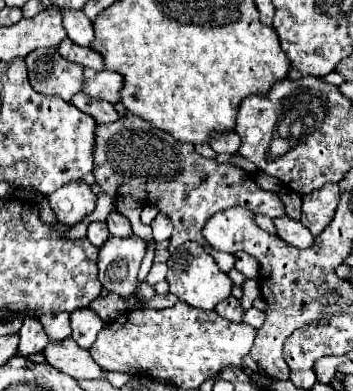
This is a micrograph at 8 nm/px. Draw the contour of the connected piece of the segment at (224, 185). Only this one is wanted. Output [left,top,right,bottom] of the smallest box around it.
[94,113,286,273]

